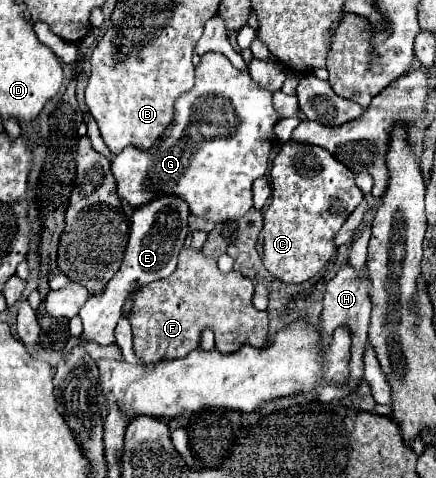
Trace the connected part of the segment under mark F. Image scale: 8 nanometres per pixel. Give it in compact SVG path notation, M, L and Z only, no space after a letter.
M185 247L179 253L179 263L177 269L161 281L155 281L147 287L141 287L133 295L133 307L127 315L131 327L133 327L133 353L143 359L145 363L157 361L161 357L185 357L189 351L197 349L201 345L201 331L211 329L215 333L215 343L217 351L231 353L237 351L241 345L253 345L253 347L263 347L267 341L267 313L257 311L251 305L253 297L253 283L243 277L239 271L229 271L221 273L217 267L217 259L211 259L203 255L201 249L195 247Z

